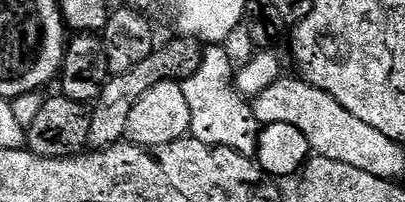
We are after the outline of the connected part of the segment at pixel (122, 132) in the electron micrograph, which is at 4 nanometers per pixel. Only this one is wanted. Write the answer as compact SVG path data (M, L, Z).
M179 35L177 39L168 41L163 48L162 45L155 47L154 53L148 58L144 58L144 62L140 62L140 66L132 66L132 70L119 76L111 75L110 79L106 81L104 90L94 101L90 112L89 147L91 149L110 148L112 145L121 144L126 140L128 114L132 114L132 106L136 106L136 102L140 102L140 98L144 98L144 94L148 94L148 90L152 90L152 86L165 80L181 82L192 74L196 74L196 70L200 70L204 51L202 41L193 36L183 35Z

